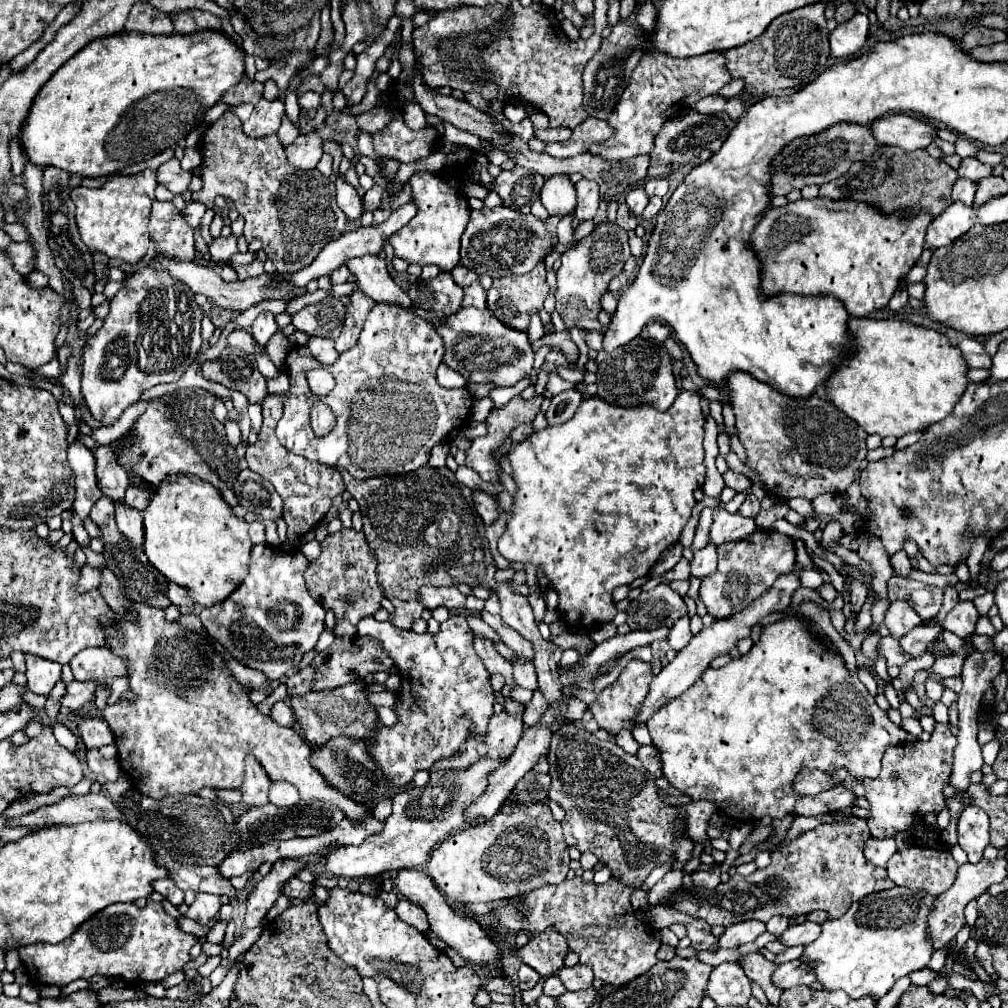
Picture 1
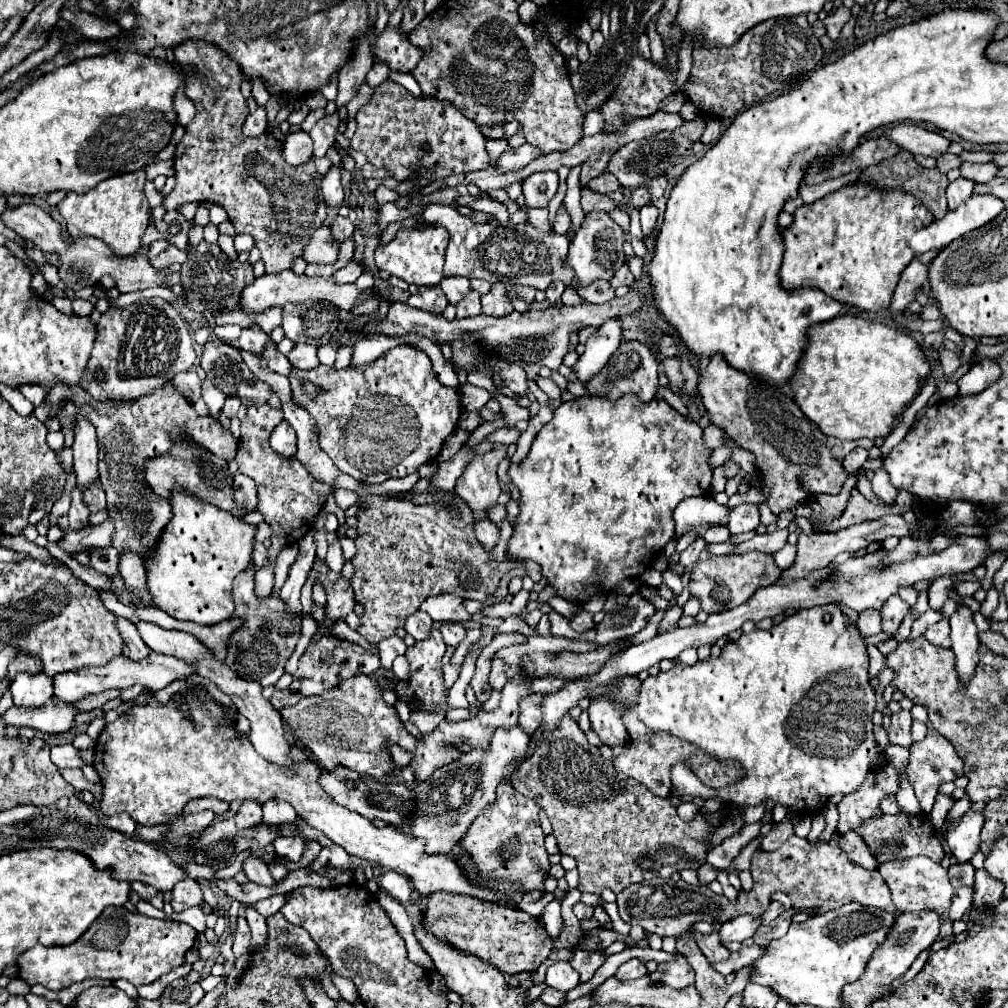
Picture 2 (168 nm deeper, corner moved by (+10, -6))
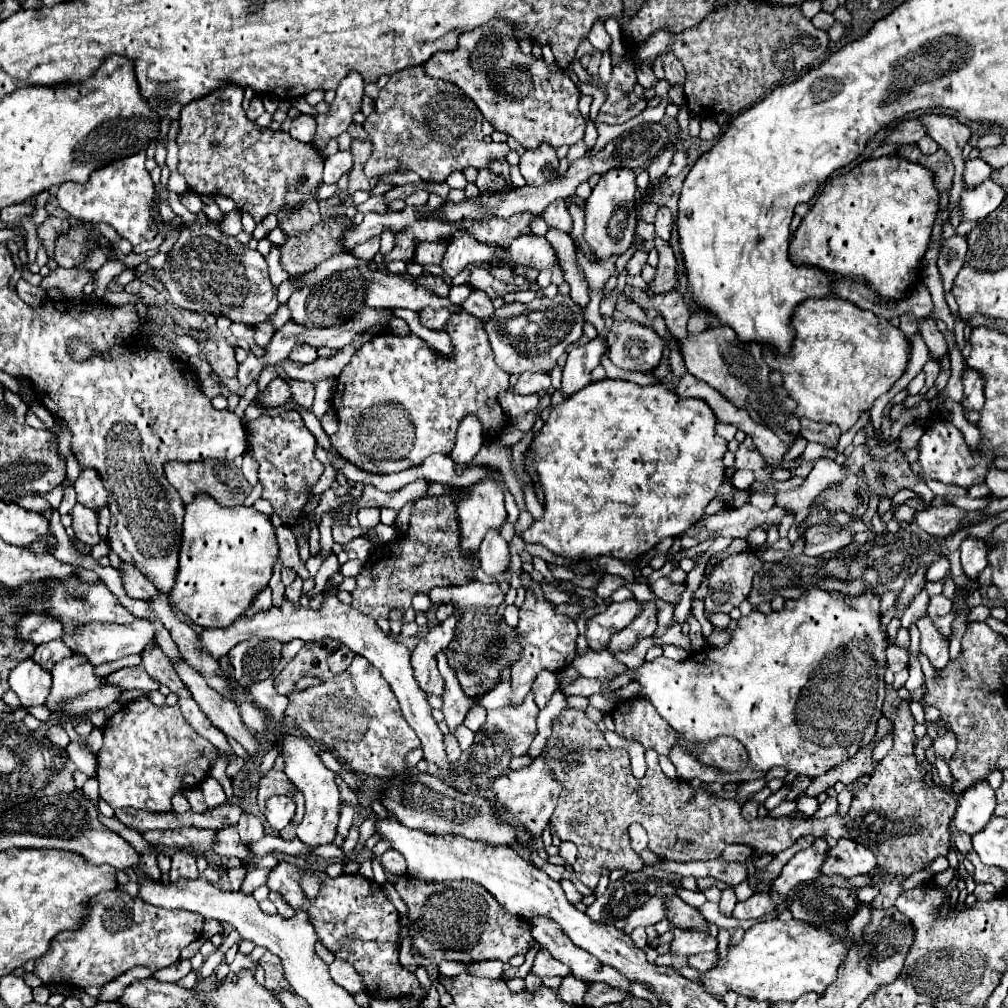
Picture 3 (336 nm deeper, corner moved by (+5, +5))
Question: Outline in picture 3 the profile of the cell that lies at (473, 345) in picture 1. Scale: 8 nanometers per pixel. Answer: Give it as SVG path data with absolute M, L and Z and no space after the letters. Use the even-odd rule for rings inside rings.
M522 373L518 383L514 385L514 393L518 395L532 395L532 393L540 393L546 391L550 387L550 375L534 375L534 373Z

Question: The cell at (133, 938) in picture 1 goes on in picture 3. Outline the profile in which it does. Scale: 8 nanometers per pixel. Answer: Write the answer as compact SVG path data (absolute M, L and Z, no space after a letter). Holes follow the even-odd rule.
M102 891L88 901L88 915L84 925L72 931L62 931L54 937L50 951L36 959L36 975L46 985L72 985L72 987L88 987L88 985L104 985L118 975L130 971L132 967L148 967L152 971L168 967L180 959L180 951L196 941L202 935L204 917L190 911L168 911L154 905L146 905L140 897L130 897L122 891Z

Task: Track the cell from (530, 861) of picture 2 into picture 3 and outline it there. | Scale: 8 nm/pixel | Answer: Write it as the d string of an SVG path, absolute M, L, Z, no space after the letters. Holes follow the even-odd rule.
M540 753L540 761L532 761L530 765L518 769L518 771L508 771L508 773L500 775L492 785L492 795L496 801L500 801L502 809L512 813L516 817L516 821L526 831L530 831L534 837L540 837L546 823L550 821L560 791L562 791L562 783L558 783L552 769L548 767L546 753Z

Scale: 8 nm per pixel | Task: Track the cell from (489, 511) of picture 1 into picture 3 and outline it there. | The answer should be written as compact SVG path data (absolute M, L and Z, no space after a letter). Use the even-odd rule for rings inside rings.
M496 531L486 533L478 551L478 561L488 577L500 579L504 575L504 569L510 565L510 551L508 543L502 539L500 533Z

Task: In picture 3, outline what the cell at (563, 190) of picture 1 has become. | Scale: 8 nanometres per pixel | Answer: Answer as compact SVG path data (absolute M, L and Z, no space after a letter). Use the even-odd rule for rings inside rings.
M538 145L538 149L526 149L520 155L520 173L530 185L544 185L558 177L558 157L552 145Z

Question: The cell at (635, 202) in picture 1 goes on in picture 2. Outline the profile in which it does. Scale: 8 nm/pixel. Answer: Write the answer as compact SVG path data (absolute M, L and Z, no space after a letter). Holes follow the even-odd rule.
M639 186L635 190L631 190L629 194L629 202L627 202L631 208L641 208L645 204L651 204L651 198L649 198L649 192L647 192L647 186Z

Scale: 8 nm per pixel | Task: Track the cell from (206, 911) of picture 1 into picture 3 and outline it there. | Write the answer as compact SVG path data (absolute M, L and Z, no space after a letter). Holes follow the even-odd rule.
M176 851L172 853L172 867L170 867L170 881L176 881L178 877L196 879L200 873L196 869L196 859L188 851Z

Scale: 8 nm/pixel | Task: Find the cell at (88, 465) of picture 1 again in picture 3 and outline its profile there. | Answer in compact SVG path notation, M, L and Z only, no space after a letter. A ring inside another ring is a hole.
M76 503L76 507L72 509L70 515L72 515L72 529L74 529L76 539L84 545L98 545L100 535L98 535L96 513L92 509Z

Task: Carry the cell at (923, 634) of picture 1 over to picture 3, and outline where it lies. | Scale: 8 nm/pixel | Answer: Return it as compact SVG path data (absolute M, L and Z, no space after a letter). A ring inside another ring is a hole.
M934 595L930 599L930 607L928 607L928 615L948 615L952 611L952 599L948 599L946 595Z

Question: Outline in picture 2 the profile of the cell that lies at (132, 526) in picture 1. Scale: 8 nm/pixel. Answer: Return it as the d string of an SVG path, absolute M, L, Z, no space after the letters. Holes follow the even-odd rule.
M123 550L119 554L119 574L123 576L125 584L131 590L137 590L141 594L141 598L149 604L153 604L153 598L147 590L147 580L145 580L145 568L143 568L143 560L139 554L131 552L131 550Z

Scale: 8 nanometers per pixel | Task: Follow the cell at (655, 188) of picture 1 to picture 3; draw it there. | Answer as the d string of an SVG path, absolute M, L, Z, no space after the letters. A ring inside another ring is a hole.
M676 151L672 163L670 163L668 171L666 171L666 177L676 177L676 175L686 167L686 163L688 163L688 155L686 155L686 151Z

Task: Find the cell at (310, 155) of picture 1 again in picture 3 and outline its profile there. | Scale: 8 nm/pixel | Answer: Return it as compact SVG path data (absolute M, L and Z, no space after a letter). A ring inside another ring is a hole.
M298 115L294 121L292 121L292 129L290 129L290 135L302 143L310 143L314 139L314 133L316 133L316 121L312 115Z

